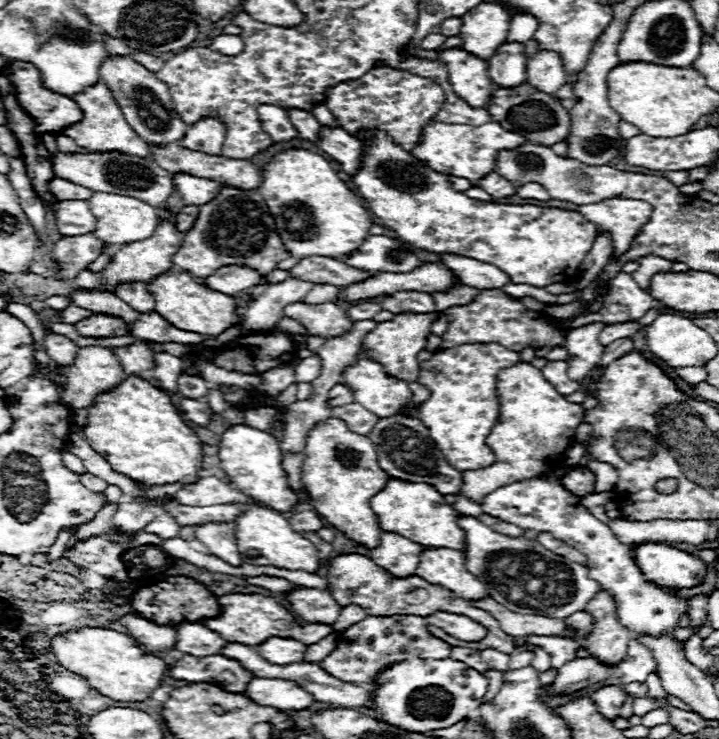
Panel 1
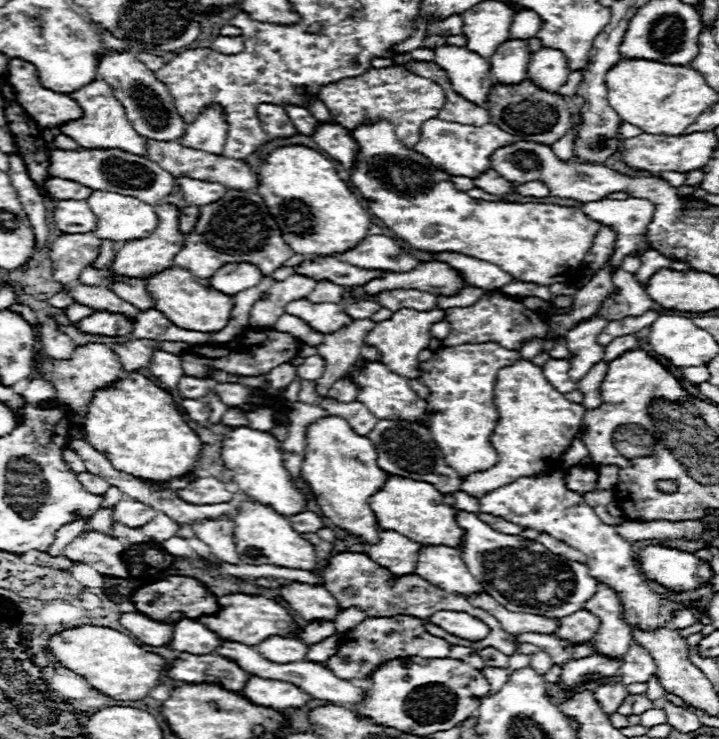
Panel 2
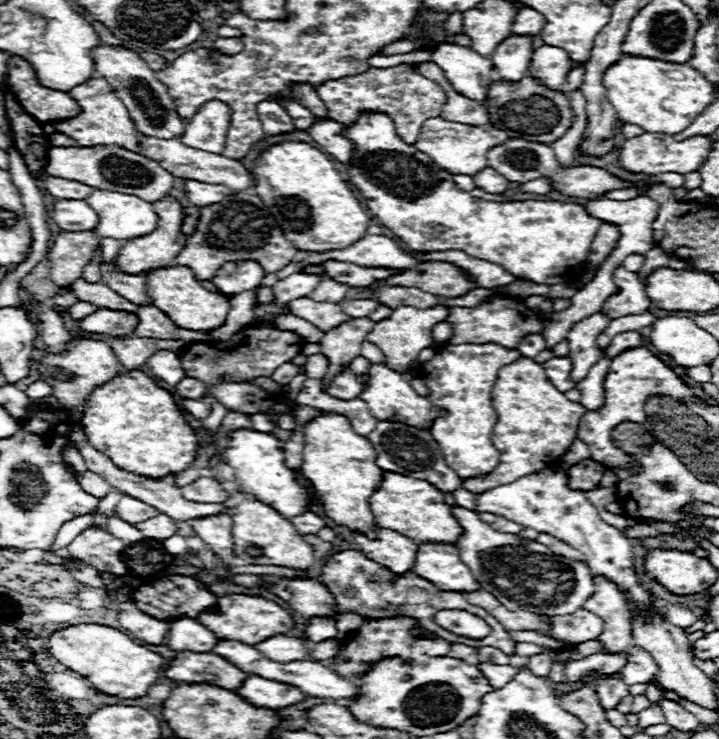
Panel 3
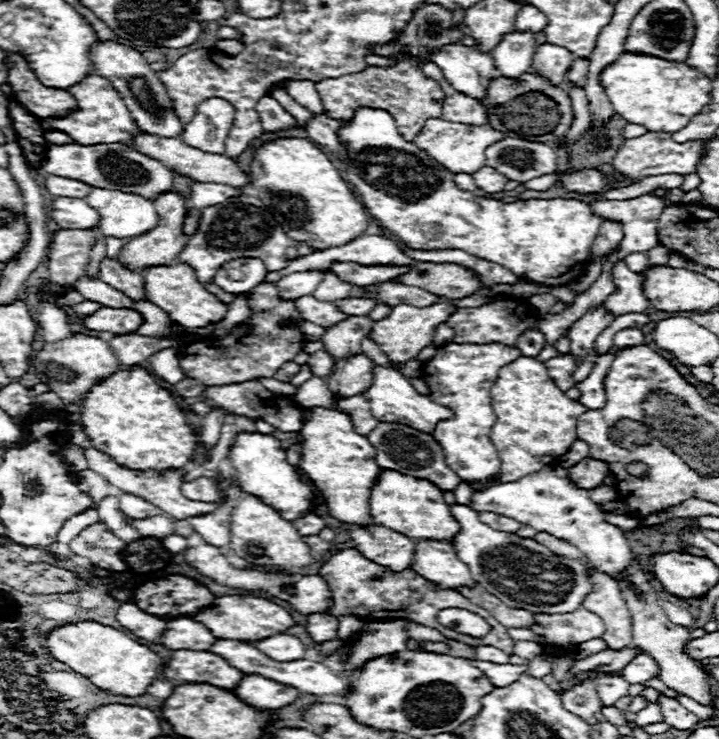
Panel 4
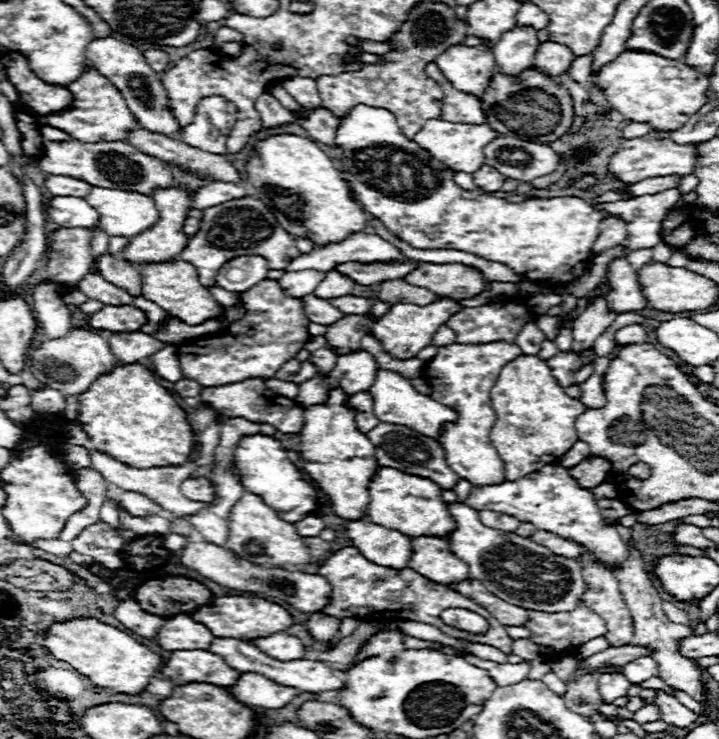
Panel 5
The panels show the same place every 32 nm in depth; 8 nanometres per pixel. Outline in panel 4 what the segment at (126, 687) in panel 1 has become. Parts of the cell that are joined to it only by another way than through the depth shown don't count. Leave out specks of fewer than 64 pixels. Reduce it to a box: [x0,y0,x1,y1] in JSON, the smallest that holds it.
[44,620,164,696]

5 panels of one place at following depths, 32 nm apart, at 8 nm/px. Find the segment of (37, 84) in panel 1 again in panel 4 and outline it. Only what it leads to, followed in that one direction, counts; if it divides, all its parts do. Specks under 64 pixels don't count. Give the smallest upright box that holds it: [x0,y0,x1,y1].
[6,54,74,118]

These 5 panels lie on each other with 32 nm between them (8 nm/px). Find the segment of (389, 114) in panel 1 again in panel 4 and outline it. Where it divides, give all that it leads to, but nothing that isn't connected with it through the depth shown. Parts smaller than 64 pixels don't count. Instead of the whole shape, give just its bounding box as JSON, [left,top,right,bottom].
[316,4,466,140]

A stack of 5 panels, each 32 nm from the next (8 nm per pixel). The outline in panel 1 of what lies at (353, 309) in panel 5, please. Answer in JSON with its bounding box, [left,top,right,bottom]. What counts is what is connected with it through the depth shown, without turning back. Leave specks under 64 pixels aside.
[348,302,382,322]

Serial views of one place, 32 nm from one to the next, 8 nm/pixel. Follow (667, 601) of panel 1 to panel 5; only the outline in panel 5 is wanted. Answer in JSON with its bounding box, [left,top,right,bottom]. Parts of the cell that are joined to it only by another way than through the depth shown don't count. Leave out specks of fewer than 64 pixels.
[466,462,626,568]

